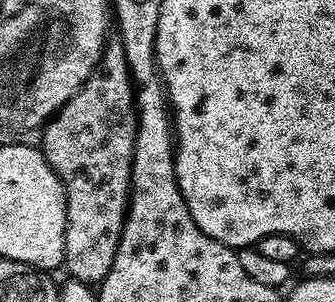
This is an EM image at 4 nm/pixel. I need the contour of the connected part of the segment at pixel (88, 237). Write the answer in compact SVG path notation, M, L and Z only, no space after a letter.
M114 38L102 49L102 57L99 58L98 64L92 70L92 74L84 82L84 86L59 112L55 112L54 115L46 121L40 132L40 135L42 135L40 147L44 158L48 162L48 166L52 166L52 170L58 175L66 191L66 233L64 234L64 254L66 255L66 259L64 261L64 268L65 271L70 271L69 275L73 277L73 279L91 286L101 285L102 279L106 277L108 270L112 266L112 262L116 258L116 246L120 246L120 234L124 230L126 211L130 205L130 175L132 174L134 139L136 138L137 129L138 110L134 106L134 80L131 78L130 71L128 70L128 58L124 58L124 46L120 39Z

